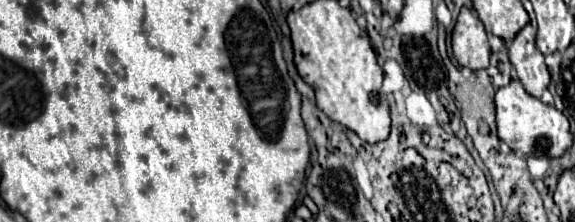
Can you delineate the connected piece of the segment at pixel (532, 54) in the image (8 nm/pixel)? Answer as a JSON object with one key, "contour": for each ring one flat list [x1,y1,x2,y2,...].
{"contour":[[526,25,510,43,508,43,508,57,510,57,510,63,514,65,516,73,518,73,518,79,522,81,524,89,532,95,532,97,542,97,544,89,548,87,550,83,550,73,548,73,548,67,544,63,544,55,538,51,536,43,536,31,532,25]]}

